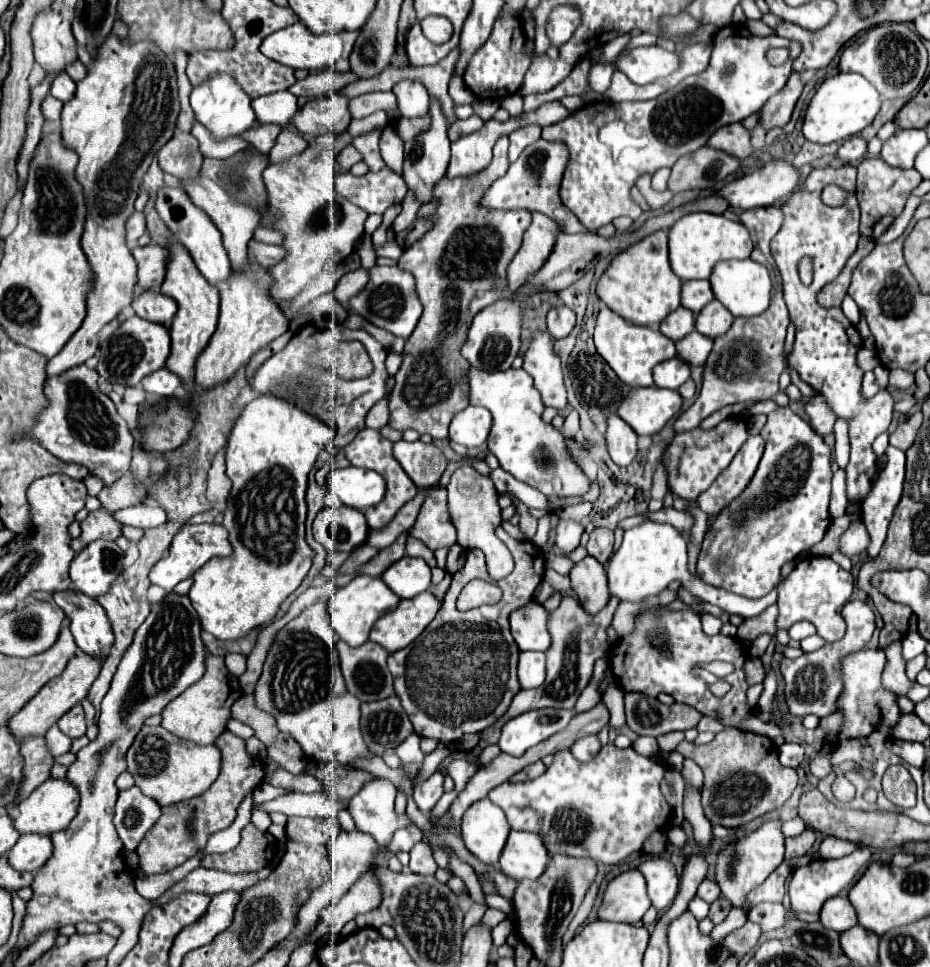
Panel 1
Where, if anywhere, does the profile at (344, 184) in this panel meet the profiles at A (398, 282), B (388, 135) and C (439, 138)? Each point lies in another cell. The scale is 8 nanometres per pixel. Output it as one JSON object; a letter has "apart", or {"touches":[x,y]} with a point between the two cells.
{"A":"apart","B":{"touches":[393,169]},"C":{"touches":[404,182]}}

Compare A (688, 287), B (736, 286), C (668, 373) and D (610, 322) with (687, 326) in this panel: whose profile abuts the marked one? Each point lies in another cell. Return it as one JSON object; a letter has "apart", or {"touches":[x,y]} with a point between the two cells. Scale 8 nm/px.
{"A":{"touches":[688,309]},"B":"apart","C":"apart","D":{"touches":[665,335]}}

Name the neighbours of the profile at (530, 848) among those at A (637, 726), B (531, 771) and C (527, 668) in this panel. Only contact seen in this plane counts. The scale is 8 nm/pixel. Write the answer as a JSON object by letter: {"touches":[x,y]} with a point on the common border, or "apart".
{"A":"apart","B":"apart","C":"apart"}

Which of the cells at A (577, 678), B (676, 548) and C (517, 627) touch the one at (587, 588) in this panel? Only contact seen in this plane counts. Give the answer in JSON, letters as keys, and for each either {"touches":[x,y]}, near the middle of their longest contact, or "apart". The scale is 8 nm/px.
{"A":{"touches":[582,606]},"B":{"touches":[607,580]},"C":"apart"}

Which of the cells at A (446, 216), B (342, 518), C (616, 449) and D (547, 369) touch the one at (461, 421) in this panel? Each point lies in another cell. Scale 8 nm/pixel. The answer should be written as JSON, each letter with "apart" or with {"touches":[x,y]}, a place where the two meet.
{"A":{"touches":[459,411]},"B":"apart","C":"apart","D":"apart"}

